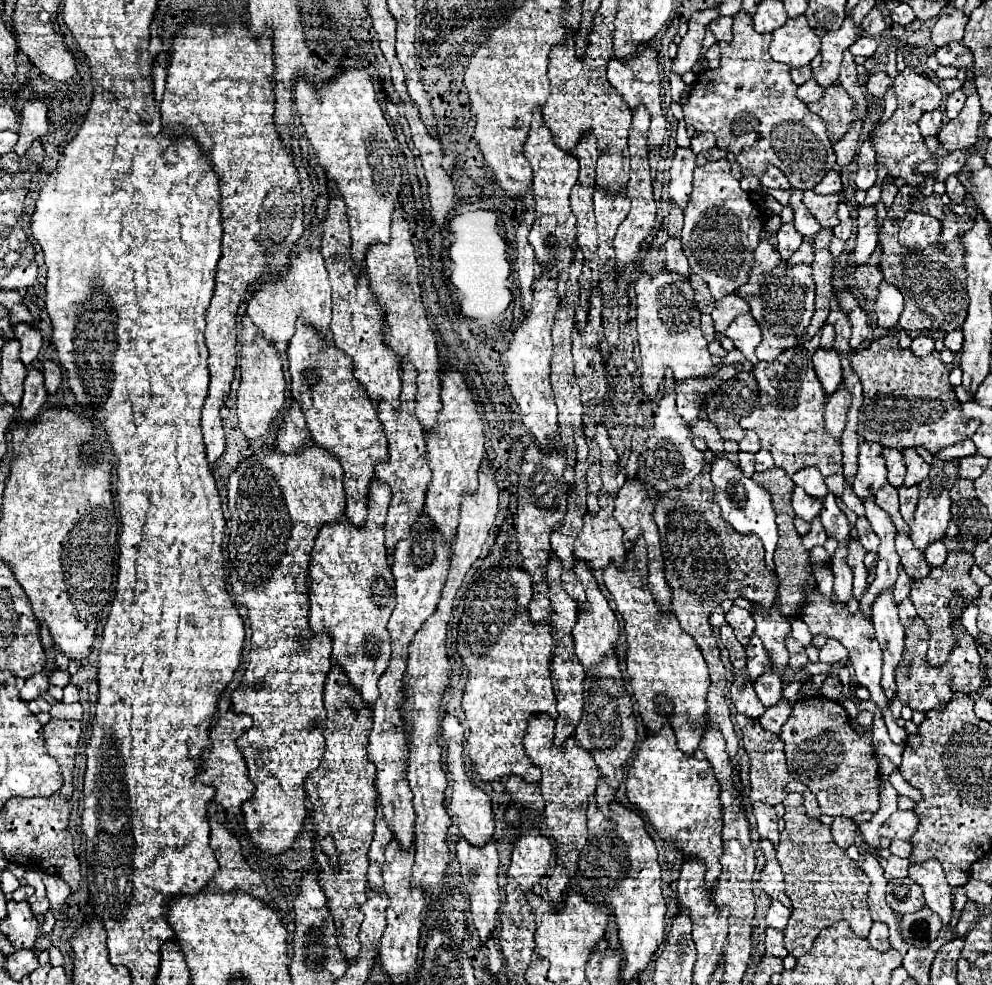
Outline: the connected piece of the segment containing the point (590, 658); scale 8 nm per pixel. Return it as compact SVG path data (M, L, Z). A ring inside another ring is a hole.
M576 561L574 569L576 569L578 579L584 585L586 603L578 607L578 619L576 619L576 625L572 629L572 637L574 637L574 645L576 645L576 655L582 663L582 667L590 669L590 667L596 667L610 649L616 647L616 641L618 641L618 635L620 635L620 625L618 625L618 619L616 619L614 611L610 609L606 597L598 589L598 583L596 583L590 567L586 567L586 563L582 563L582 561Z

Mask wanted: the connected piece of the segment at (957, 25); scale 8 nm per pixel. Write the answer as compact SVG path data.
M948 5L932 29L932 43L936 47L942 47L950 41L962 41L966 23L968 23L968 17L964 15L964 11Z

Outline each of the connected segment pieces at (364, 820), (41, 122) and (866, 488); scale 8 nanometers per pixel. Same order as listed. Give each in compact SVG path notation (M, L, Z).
M332 663L324 683L324 707L328 711L326 721L326 751L318 769L306 779L304 787L314 809L314 821L318 825L316 837L332 835L338 867L326 859L318 859L320 883L328 895L328 907L336 921L336 939L344 951L348 963L352 963L360 951L358 929L362 923L360 907L366 897L366 871L368 871L368 847L374 835L376 817L376 771L366 755L366 743L372 727L372 707L366 707L358 699L358 690L353 687L339 665Z
M28 101L22 115L20 115L20 139L14 147L18 155L24 155L32 141L38 139L38 127L48 127L48 117L46 117L46 105L42 101Z
M864 441L860 443L858 473L852 483L852 491L860 497L874 497L876 491L886 483L886 463L882 459L884 447L880 443Z

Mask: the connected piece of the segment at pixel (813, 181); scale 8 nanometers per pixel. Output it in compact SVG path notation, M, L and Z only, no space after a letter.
M748 13L734 17L732 33L734 39L730 43L718 43L722 53L720 67L702 71L692 85L690 99L684 105L684 121L698 133L714 133L718 147L736 155L746 177L762 177L766 167L774 165L786 175L792 187L802 191L816 187L836 165L822 119L798 101L798 87L790 79L790 67L770 57L770 33L756 33Z

